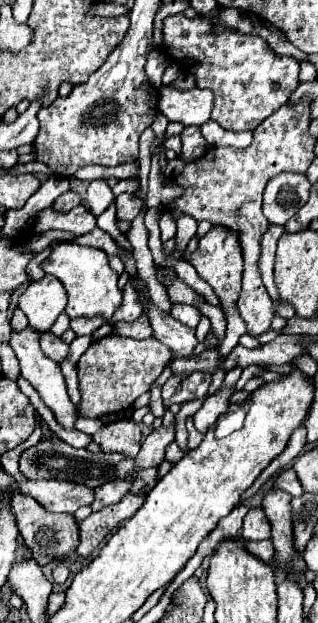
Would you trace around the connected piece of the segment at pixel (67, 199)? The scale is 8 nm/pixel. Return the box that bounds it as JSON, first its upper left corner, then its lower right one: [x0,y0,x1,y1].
[53,191,81,213]

